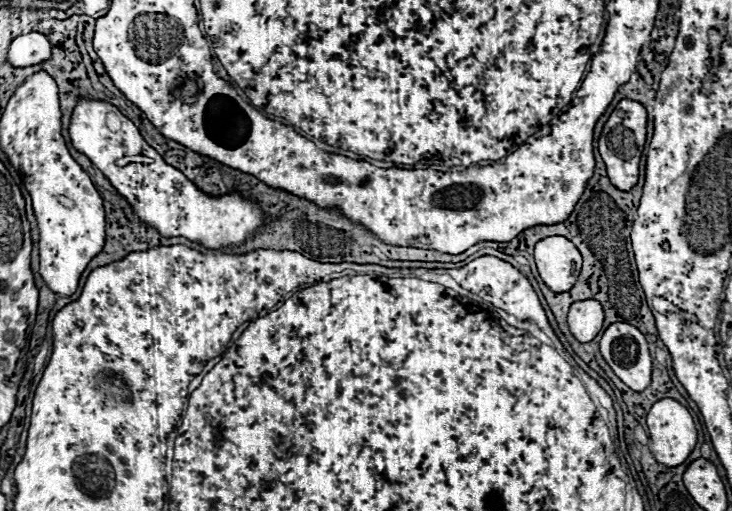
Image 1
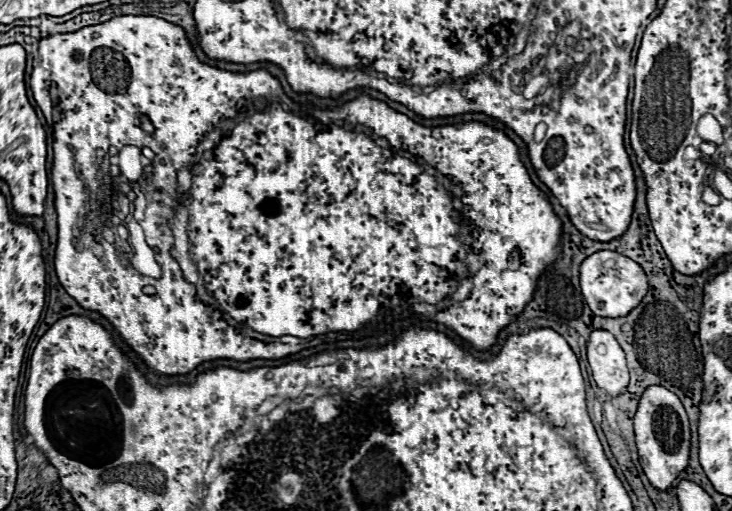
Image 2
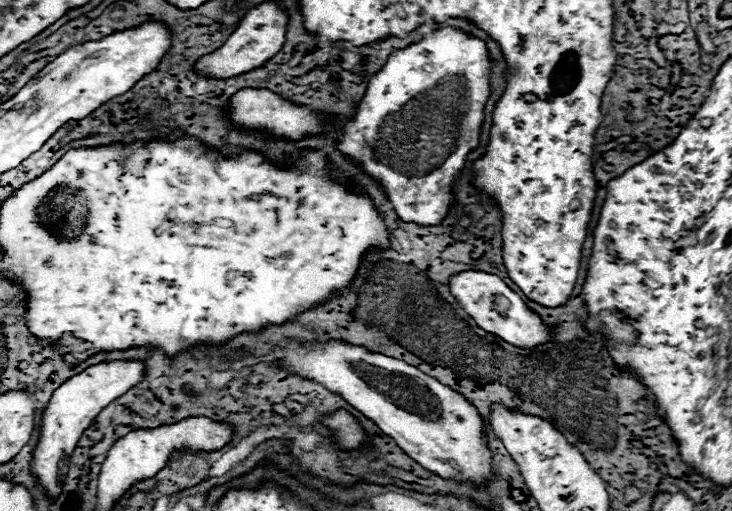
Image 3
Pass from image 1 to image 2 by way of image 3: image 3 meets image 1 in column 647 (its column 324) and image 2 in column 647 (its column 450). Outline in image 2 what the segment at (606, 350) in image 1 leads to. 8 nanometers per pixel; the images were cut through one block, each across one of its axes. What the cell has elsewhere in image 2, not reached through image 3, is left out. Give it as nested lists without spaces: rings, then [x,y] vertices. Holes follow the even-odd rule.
[[[650,386],[640,398],[638,412],[634,416],[634,430],[640,464],[646,478],[656,490],[668,490],[672,482],[688,468],[690,460],[690,424],[678,396],[662,386]]]

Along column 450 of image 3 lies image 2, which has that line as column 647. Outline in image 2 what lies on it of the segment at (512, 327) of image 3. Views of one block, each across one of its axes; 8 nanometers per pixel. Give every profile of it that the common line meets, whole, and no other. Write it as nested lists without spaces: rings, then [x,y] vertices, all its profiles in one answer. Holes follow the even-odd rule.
[[[602,250],[602,252],[588,256],[582,262],[580,288],[582,288],[582,296],[584,296],[586,304],[590,306],[590,310],[596,316],[620,318],[620,316],[628,316],[628,312],[632,312],[636,306],[640,306],[642,298],[648,294],[650,284],[648,284],[644,270],[640,268],[640,264],[636,264],[634,260],[630,260],[618,252]]]

